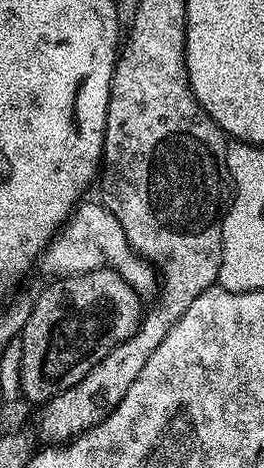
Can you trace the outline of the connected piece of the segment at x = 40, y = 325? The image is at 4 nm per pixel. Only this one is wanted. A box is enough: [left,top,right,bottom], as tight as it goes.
[19,267,143,403]

